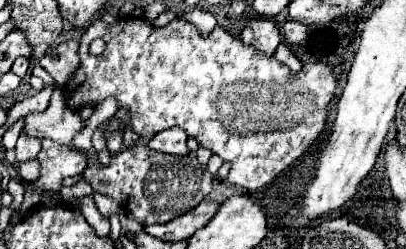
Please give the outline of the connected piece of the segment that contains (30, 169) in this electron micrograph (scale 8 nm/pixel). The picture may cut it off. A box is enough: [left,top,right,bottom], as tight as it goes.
[18,159,40,182]

